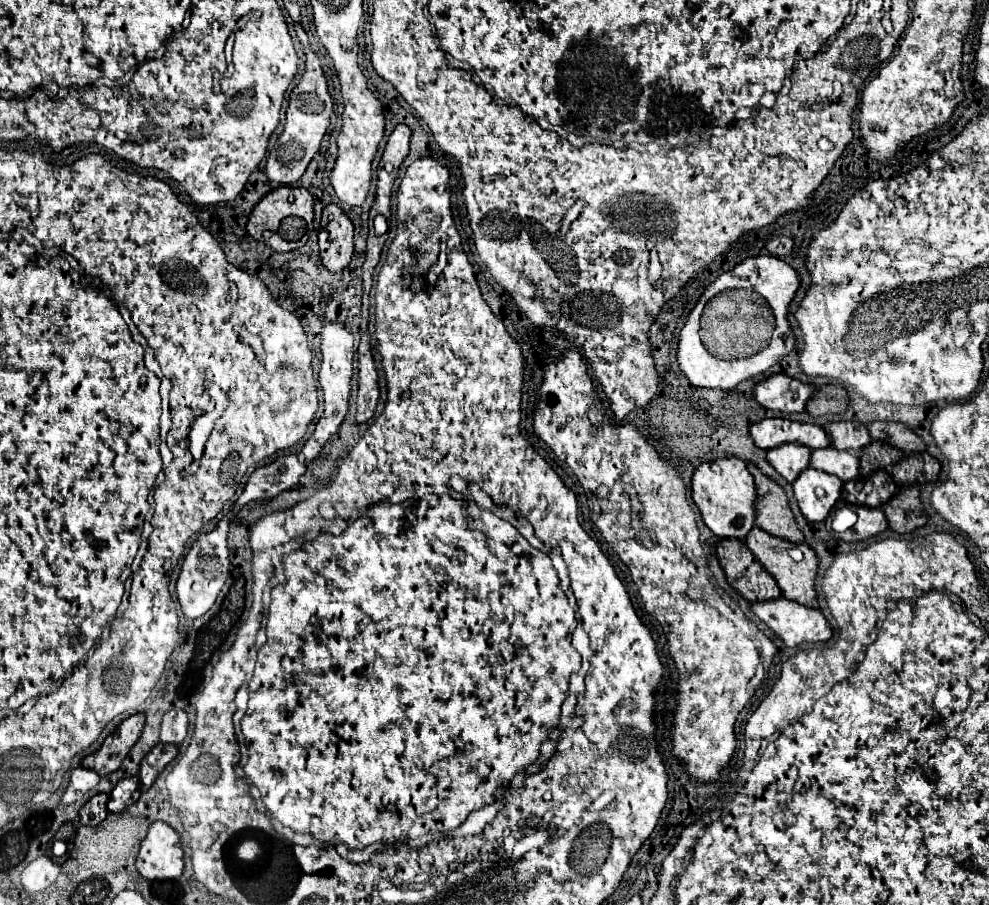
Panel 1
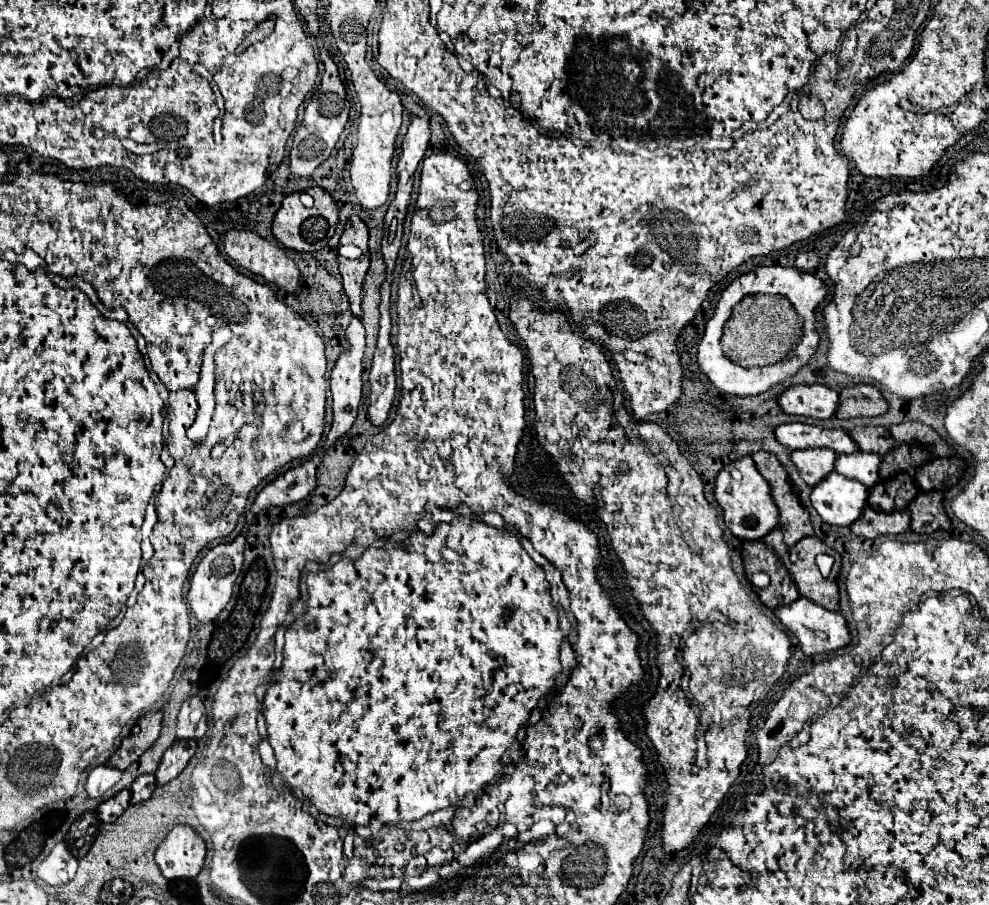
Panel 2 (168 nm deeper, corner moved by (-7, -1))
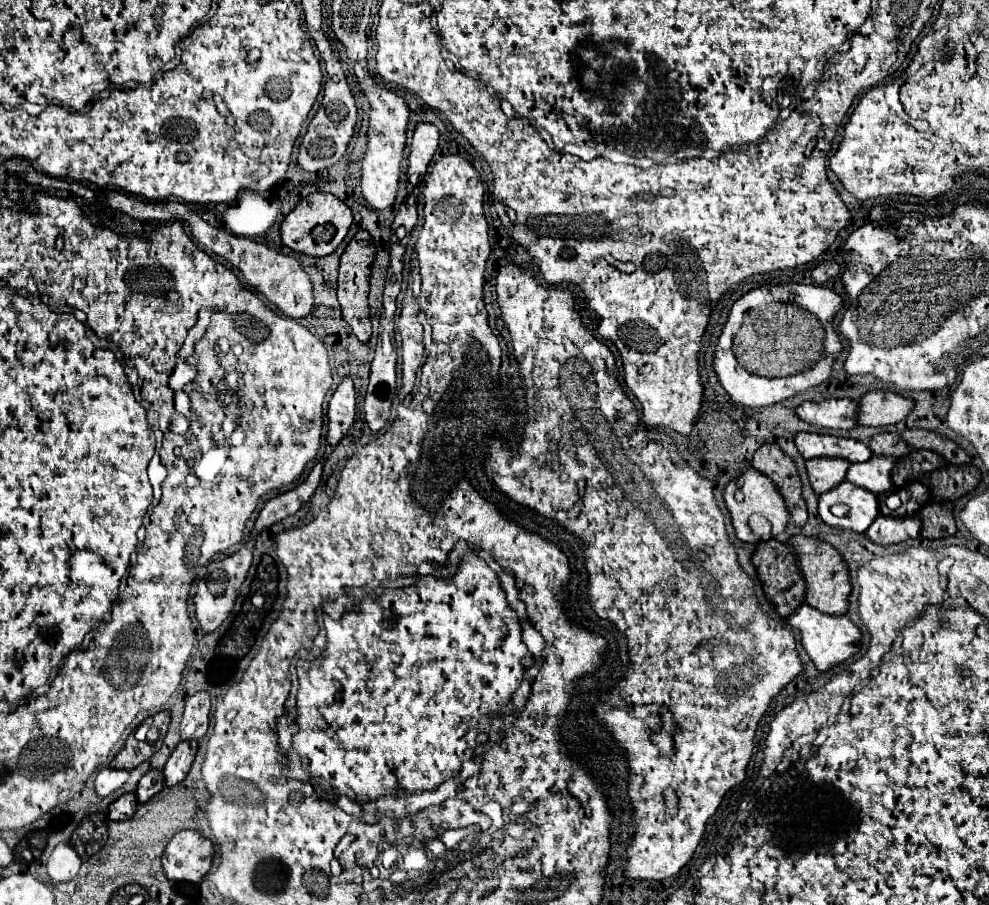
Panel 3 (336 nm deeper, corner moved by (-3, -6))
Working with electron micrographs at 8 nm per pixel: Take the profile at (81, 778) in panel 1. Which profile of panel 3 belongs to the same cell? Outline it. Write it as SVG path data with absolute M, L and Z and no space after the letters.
M101 768L99 774L97 774L97 780L95 780L95 788L97 788L97 794L99 796L109 796L111 792L119 790L129 778L129 772L127 770L115 770L115 768Z

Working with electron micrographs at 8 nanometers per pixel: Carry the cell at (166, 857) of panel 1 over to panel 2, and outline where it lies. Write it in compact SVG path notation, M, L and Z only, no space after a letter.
M175 825L155 851L165 879L193 879L205 861L205 843L189 825Z

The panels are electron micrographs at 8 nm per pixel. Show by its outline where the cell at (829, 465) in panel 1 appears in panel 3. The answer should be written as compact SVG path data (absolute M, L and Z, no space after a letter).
M873 456L867 462L851 464L851 468L847 472L847 480L861 486L861 488L867 488L875 494L883 494L893 488L893 482L891 482L893 466L895 466L893 458Z

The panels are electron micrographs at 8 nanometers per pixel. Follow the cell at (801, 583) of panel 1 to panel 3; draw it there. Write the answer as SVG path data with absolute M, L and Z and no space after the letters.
M793 536L789 540L799 568L803 572L803 578L807 582L807 594L805 600L809 606L813 606L815 610L821 610L825 614L833 614L833 616L841 616L847 614L849 610L849 594L851 594L851 582L849 582L849 566L847 562L841 558L841 554L829 546L827 542L819 540L819 538L809 538L809 536Z

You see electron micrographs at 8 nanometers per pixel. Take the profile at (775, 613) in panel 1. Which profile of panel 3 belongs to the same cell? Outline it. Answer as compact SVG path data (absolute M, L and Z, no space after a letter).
M803 604L801 608L797 608L787 622L801 632L801 642L805 652L811 656L811 660L815 662L815 666L821 672L831 670L837 664L843 664L845 660L849 660L851 656L855 656L859 652L861 646L861 630L857 624L853 624L847 616L829 616L823 614L815 608L809 608L807 604Z

